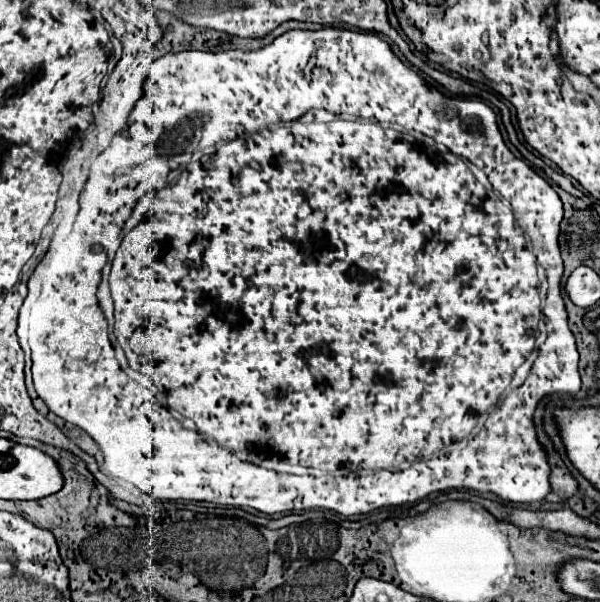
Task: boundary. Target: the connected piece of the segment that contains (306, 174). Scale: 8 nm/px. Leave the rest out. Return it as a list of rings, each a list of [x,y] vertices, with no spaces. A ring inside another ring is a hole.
[[[323,26],[323,27],[322,27],[322,28],[321,28],[321,29],[319,29],[319,30],[316,30],[316,31],[312,31],[312,30],[289,30],[289,32],[287,32],[287,34],[281,34],[281,36],[279,36],[279,38],[275,38],[275,42],[273,42],[273,44],[269,44],[269,46],[265,46],[265,48],[261,48],[261,50],[255,50],[255,52],[239,52],[239,50],[227,50],[227,52],[203,52],[203,50],[185,50],[185,52],[175,52],[175,54],[165,54],[165,56],[161,56],[161,58],[157,58],[157,60],[153,60],[153,64],[151,64],[151,66],[153,66],[153,68],[151,68],[151,72],[149,72],[149,76],[147,76],[147,78],[145,78],[145,88],[143,88],[143,96],[141,96],[141,98],[139,98],[139,100],[137,100],[137,104],[135,104],[135,108],[133,108],[133,112],[131,112],[131,114],[129,114],[129,118],[127,118],[127,124],[125,124],[125,126],[123,126],[123,128],[121,128],[121,130],[119,130],[119,132],[117,132],[117,134],[115,134],[115,136],[113,136],[113,140],[111,140],[111,144],[109,144],[109,148],[107,148],[107,150],[103,150],[103,152],[101,152],[101,154],[99,154],[99,156],[97,156],[97,158],[95,158],[95,162],[93,162],[93,164],[91,164],[91,174],[89,174],[89,180],[87,180],[87,182],[85,182],[85,186],[83,186],[83,192],[81,192],[81,198],[79,198],[79,212],[77,212],[77,214],[75,214],[75,218],[73,218],[73,222],[75,222],[75,224],[73,224],[73,222],[71,222],[71,218],[70,218],[70,213],[63,213],[63,214],[64,214],[64,216],[65,216],[65,215],[66,215],[66,216],[65,216],[65,217],[64,217],[64,218],[63,218],[63,219],[64,219],[64,222],[63,222],[63,224],[61,224],[61,225],[59,225],[59,226],[58,226],[58,227],[57,227],[57,228],[56,228],[56,229],[55,229],[55,234],[53,234],[53,238],[51,238],[51,243],[50,243],[50,246],[49,246],[49,249],[48,249],[48,251],[47,251],[47,253],[46,253],[46,254],[45,254],[45,256],[44,256],[44,258],[43,258],[43,260],[42,260],[42,261],[41,261],[41,262],[40,262],[40,263],[39,263],[39,264],[38,264],[38,266],[37,266],[37,267],[36,267],[36,268],[35,268],[35,270],[34,270],[34,271],[33,271],[33,273],[32,273],[32,275],[31,275],[31,276],[30,276],[30,278],[29,278],[29,280],[28,280],[28,282],[27,282],[27,287],[28,287],[28,294],[27,294],[27,297],[26,297],[26,298],[25,298],[25,300],[24,300],[24,302],[23,302],[23,305],[22,305],[22,306],[21,306],[21,309],[20,309],[20,312],[19,312],[19,315],[18,315],[18,325],[19,325],[19,326],[20,326],[20,324],[21,324],[21,323],[24,323],[24,330],[26,330],[26,331],[25,331],[25,332],[26,332],[26,341],[25,341],[25,342],[26,342],[26,343],[27,343],[27,345],[28,345],[28,346],[29,346],[29,348],[30,348],[30,345],[29,345],[29,344],[31,344],[31,348],[30,348],[30,350],[31,350],[31,353],[32,353],[32,352],[33,352],[33,354],[31,354],[31,360],[33,360],[33,368],[31,368],[31,372],[33,372],[33,384],[35,384],[35,390],[37,390],[37,394],[39,394],[39,398],[43,398],[43,400],[45,400],[45,404],[47,404],[47,406],[49,406],[49,410],[51,410],[51,412],[55,412],[55,414],[57,414],[57,416],[61,416],[61,418],[65,418],[65,420],[67,420],[67,422],[71,422],[71,424],[75,424],[75,426],[79,426],[79,428],[83,428],[83,430],[85,430],[85,432],[87,432],[87,434],[89,434],[89,436],[91,436],[91,438],[93,438],[93,440],[95,440],[95,442],[97,442],[97,446],[99,446],[99,450],[101,450],[101,454],[103,454],[103,458],[105,458],[105,470],[107,470],[107,472],[109,472],[109,474],[111,474],[111,476],[115,476],[115,478],[121,478],[121,480],[125,480],[125,482],[131,482],[131,484],[135,484],[135,486],[137,486],[137,488],[139,488],[139,490],[141,490],[141,492],[143,492],[143,493],[145,493],[145,494],[149,494],[149,496],[153,496],[153,498],[154,498],[154,499],[155,499],[155,500],[158,500],[158,501],[180,501],[180,500],[181,500],[181,501],[185,501],[185,502],[203,502],[203,501],[205,501],[205,502],[213,502],[213,504],[223,504],[223,506],[249,506],[249,508],[255,508],[255,510],[259,510],[259,512],[262,512],[262,513],[263,513],[263,514],[279,514],[279,513],[282,513],[282,512],[287,512],[287,513],[290,513],[290,512],[301,512],[301,511],[304,511],[304,510],[311,510],[311,508],[327,508],[327,510],[335,510],[335,512],[336,512],[336,513],[338,513],[338,514],[340,514],[340,515],[342,515],[342,516],[344,516],[344,517],[350,517],[350,516],[353,516],[353,515],[360,515],[360,514],[367,514],[367,512],[373,512],[373,510],[379,510],[379,508],[387,508],[387,506],[403,506],[403,504],[413,504],[413,502],[419,502],[419,500],[423,500],[423,498],[425,498],[425,496],[429,496],[429,494],[433,494],[433,492],[443,492],[443,490],[449,490],[449,488],[469,488],[469,490],[475,490],[475,492],[493,492],[493,494],[495,494],[495,496],[499,496],[499,498],[501,498],[501,500],[505,500],[505,502],[513,502],[513,504],[533,504],[533,502],[543,502],[543,500],[545,500],[545,498],[547,498],[547,496],[549,496],[549,494],[551,494],[551,482],[549,482],[549,474],[551,474],[551,466],[549,466],[549,462],[547,462],[547,452],[545,452],[545,450],[543,450],[543,446],[539,446],[539,442],[537,442],[537,432],[535,432],[535,422],[533,422],[533,414],[535,414],[535,410],[537,410],[537,404],[539,404],[539,402],[541,402],[541,400],[543,400],[543,398],[545,398],[545,396],[549,396],[549,394],[577,394],[577,392],[579,392],[579,390],[581,390],[581,378],[579,378],[579,370],[577,370],[577,362],[579,362],[579,354],[577,354],[577,348],[575,348],[575,338],[573,338],[573,332],[571,332],[571,330],[569,330],[569,326],[567,326],[567,310],[565,310],[565,302],[563,302],[563,290],[561,290],[561,278],[563,278],[563,260],[561,260],[561,250],[559,250],[559,230],[561,230],[561,228],[559,228],[559,226],[561,226],[561,220],[563,220],[563,202],[561,202],[561,198],[559,198],[559,194],[557,194],[557,192],[555,192],[555,190],[553,190],[553,188],[551,188],[551,186],[549,186],[549,182],[545,182],[545,180],[543,180],[543,178],[541,178],[541,176],[539,176],[539,174],[537,174],[537,172],[535,172],[535,170],[531,170],[531,166],[529,166],[529,164],[527,164],[527,162],[523,162],[523,160],[519,160],[519,158],[515,158],[515,156],[513,156],[513,154],[511,154],[511,150],[509,150],[509,148],[507,148],[507,146],[505,146],[505,142],[503,142],[503,136],[501,136],[501,130],[499,130],[499,124],[497,124],[497,116],[495,116],[495,112],[493,112],[493,110],[491,110],[491,108],[489,108],[489,106],[487,106],[487,104],[483,104],[483,102],[479,102],[479,100],[463,100],[463,98],[453,98],[453,96],[447,96],[447,94],[443,94],[443,92],[439,92],[439,90],[437,90],[437,88],[431,88],[431,86],[429,86],[429,84],[427,84],[427,82],[423,82],[423,78],[421,78],[421,76],[419,76],[419,74],[417,74],[417,72],[413,72],[413,70],[411,70],[411,68],[409,68],[409,66],[405,66],[405,64],[403,64],[403,62],[401,62],[401,60],[399,60],[399,58],[397,58],[397,56],[395,56],[395,54],[393,54],[393,52],[391,52],[391,48],[389,48],[389,44],[387,44],[387,42],[383,42],[383,40],[381,40],[381,38],[377,38],[377,36],[375,36],[375,33],[373,33],[373,32],[365,32],[365,31],[355,31],[355,30],[347,30],[347,29],[339,29],[339,27],[331,27],[331,26]],[[327,178],[335,178],[335,182],[339,182],[339,184],[337,184],[337,186],[335,186],[335,184],[331,184],[331,186],[329,186],[329,184],[323,184],[323,182],[327,182]],[[540,321],[544,321],[544,322],[545,322],[545,326],[546,326],[546,333],[544,333],[544,334],[545,334],[545,335],[546,335],[546,338],[545,338],[545,340],[544,340],[544,342],[541,342],[541,341],[540,341],[540,342],[539,342],[539,341],[537,341],[537,340],[538,340],[538,337],[537,337],[537,336],[539,336],[539,335],[540,335],[540,334],[541,334],[541,333],[539,333],[539,326],[537,326],[537,324],[539,324],[539,323],[540,323]]]

